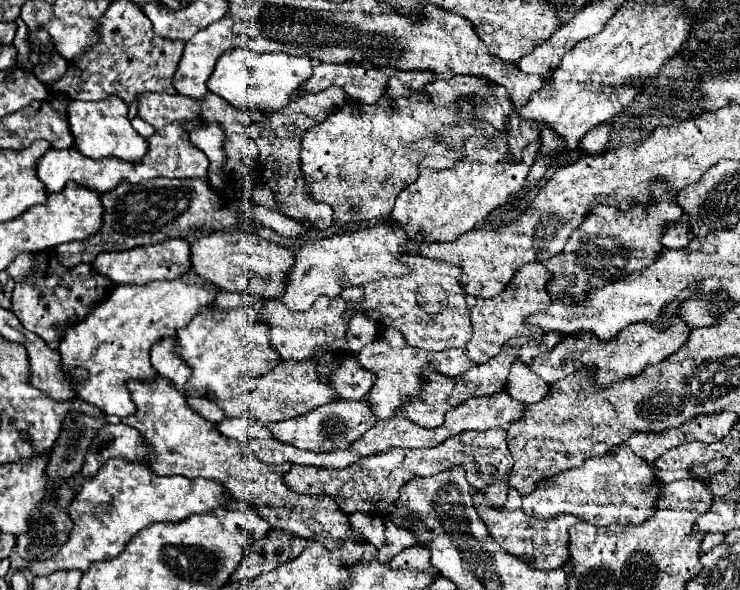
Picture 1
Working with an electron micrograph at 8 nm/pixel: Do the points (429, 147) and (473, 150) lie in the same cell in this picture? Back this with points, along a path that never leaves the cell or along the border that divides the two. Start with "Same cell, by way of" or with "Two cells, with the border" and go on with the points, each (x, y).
Two cells, with the border (400, 193), (404, 191), (404, 188), (416, 182), (420, 177), (419, 169), (421, 167), (437, 171), (452, 169), (464, 157), (464, 153), (458, 150)

